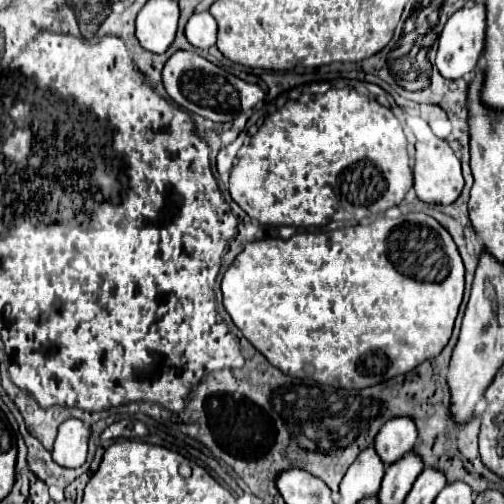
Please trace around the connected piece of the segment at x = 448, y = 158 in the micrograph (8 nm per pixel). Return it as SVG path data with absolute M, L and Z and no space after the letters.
M406 116L406 124L416 136L416 154L414 154L414 190L422 202L432 204L452 204L464 186L464 178L460 172L460 160L446 140L440 140L432 134L430 126L418 116Z

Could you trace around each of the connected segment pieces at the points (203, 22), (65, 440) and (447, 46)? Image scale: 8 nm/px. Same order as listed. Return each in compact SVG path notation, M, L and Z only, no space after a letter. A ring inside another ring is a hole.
M208 12L192 14L184 30L188 42L200 50L206 50L216 44L216 32L218 32L216 20Z
M68 418L60 424L52 458L64 468L80 468L86 462L90 428L76 418Z
M474 4L474 6L464 6L460 8L444 26L442 36L440 36L440 44L438 44L438 52L436 52L436 68L438 72L448 78L448 80L458 80L464 78L466 74L470 74L476 64L478 58L482 54L482 38L486 32L486 10L484 4Z

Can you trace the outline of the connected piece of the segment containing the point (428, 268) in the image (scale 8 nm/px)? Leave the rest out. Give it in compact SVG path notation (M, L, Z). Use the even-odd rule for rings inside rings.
M404 214L402 218L378 218L368 226L354 226L344 230L328 230L328 232L298 232L296 236L282 240L282 238L266 238L258 242L246 244L246 248L236 256L234 264L226 270L222 278L222 294L224 294L224 308L230 314L232 322L240 328L242 336L260 350L266 360L282 370L288 376L296 378L312 378L316 382L324 382L336 388L366 388L372 384L380 384L396 374L406 374L420 366L424 360L434 358L440 350L448 344L454 328L454 320L462 302L464 292L464 264L458 254L458 248L452 236L430 216L426 214Z

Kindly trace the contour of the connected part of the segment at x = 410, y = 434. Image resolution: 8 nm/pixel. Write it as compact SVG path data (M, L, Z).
M394 416L378 432L374 446L384 464L400 460L418 442L418 428L412 416Z

